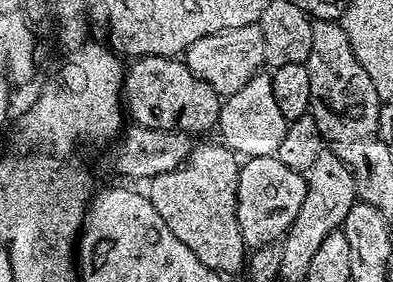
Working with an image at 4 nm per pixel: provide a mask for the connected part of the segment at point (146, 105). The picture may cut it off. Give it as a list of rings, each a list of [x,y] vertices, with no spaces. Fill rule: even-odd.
[[[141,56],[132,59],[125,68],[121,100],[125,105],[126,115],[134,123],[153,130],[177,130],[196,134],[195,132],[207,132],[210,128],[212,131],[219,123],[221,97],[217,94],[217,90],[213,90],[209,82],[201,82],[201,78],[197,78],[193,70],[189,70],[187,63],[179,58]]]

